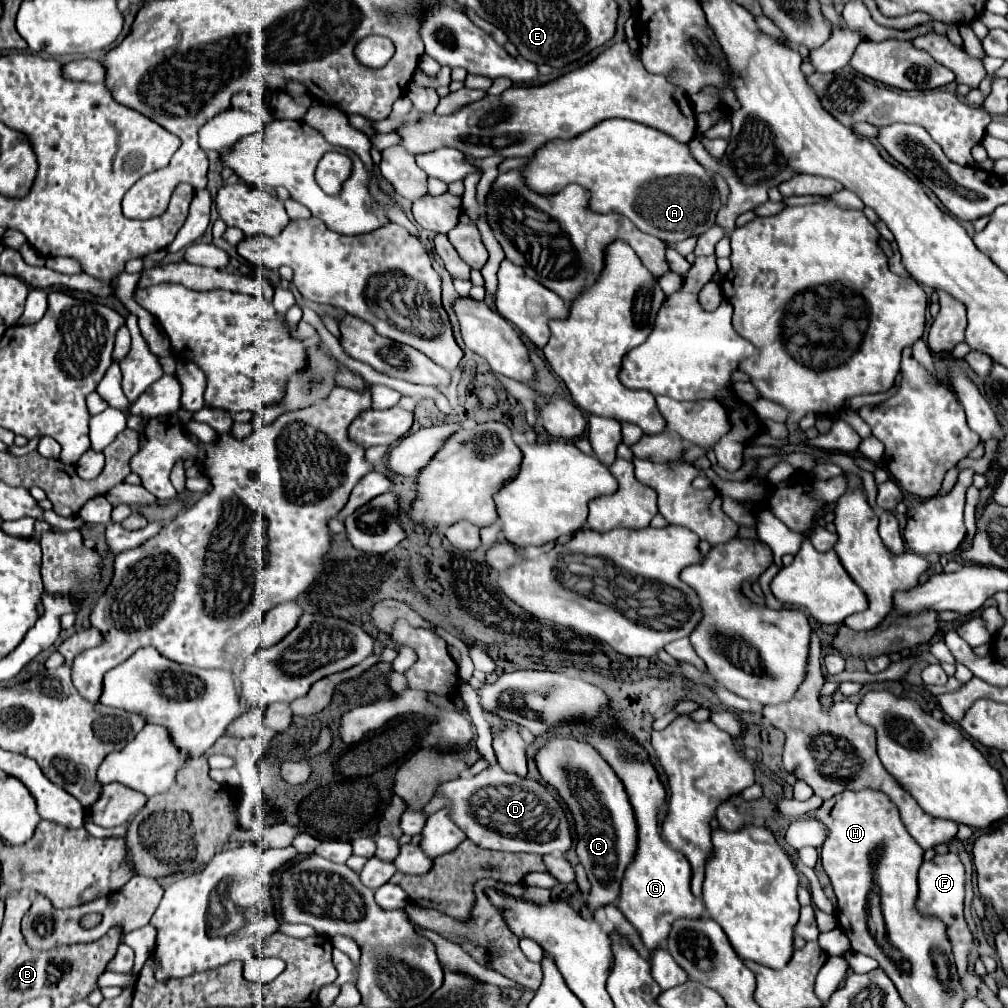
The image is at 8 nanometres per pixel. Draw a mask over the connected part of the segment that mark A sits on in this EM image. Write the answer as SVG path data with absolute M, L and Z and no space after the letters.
M611 118L595 124L595 128L581 132L571 140L549 140L529 162L521 168L521 176L529 190L553 196L569 184L579 184L589 190L589 210L597 214L617 212L627 216L641 232L651 234L669 244L681 242L689 236L701 236L715 224L715 214L721 208L717 188L711 180L711 174L691 156L689 146L673 140L671 136L649 128L645 124L629 122L623 118Z

